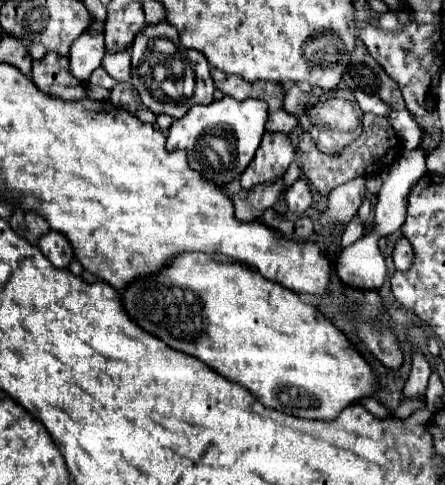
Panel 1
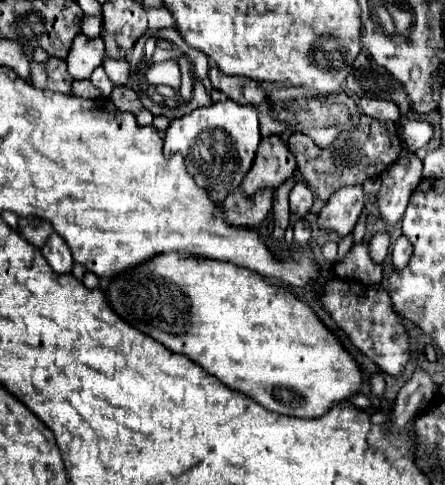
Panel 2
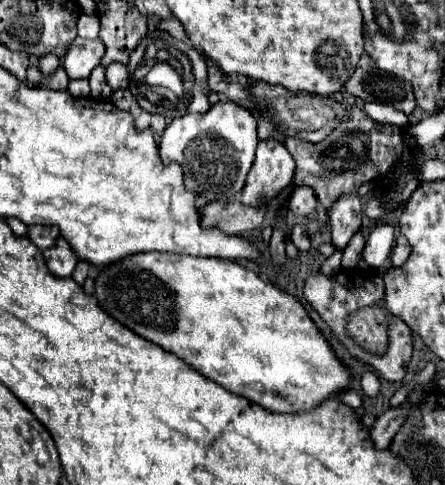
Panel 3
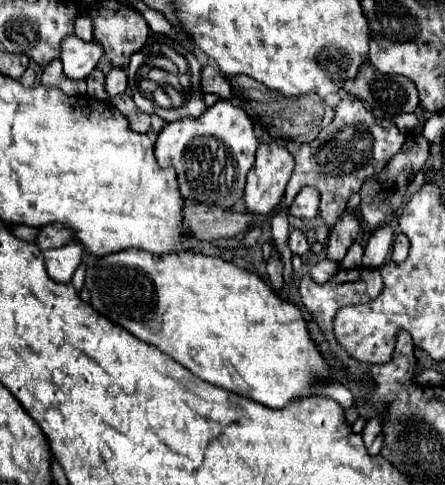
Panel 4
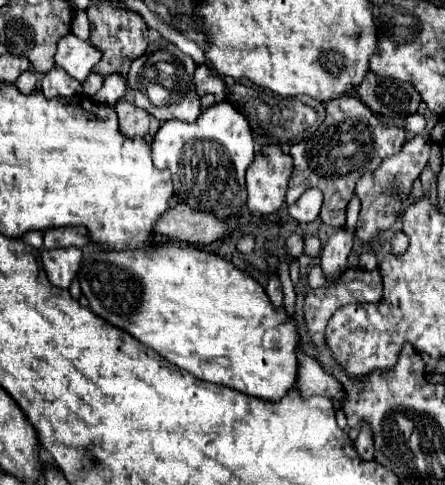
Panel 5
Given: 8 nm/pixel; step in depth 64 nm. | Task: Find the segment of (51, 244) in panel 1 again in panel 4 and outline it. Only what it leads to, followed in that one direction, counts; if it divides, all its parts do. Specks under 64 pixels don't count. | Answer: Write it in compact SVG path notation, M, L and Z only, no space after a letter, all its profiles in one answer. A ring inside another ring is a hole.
M70 242L62 248L56 250L46 250L44 252L44 264L48 270L48 276L54 282L60 284L70 284L72 274L76 272L76 268L82 262L82 246L78 242Z

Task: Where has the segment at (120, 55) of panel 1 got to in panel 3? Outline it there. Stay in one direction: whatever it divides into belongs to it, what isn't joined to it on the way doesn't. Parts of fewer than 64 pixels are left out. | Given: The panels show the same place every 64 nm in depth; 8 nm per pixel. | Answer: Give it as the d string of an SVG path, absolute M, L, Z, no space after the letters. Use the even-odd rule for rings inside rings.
M110 64L106 68L106 82L112 88L112 92L128 88L128 70L126 70L126 66L124 64Z

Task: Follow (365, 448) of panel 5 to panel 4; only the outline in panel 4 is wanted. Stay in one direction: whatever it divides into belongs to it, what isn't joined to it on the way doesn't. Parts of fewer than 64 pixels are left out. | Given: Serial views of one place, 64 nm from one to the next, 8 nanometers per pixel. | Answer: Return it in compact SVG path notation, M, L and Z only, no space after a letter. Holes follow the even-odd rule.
M370 418L362 430L362 440L370 456L376 456L380 452L380 420Z

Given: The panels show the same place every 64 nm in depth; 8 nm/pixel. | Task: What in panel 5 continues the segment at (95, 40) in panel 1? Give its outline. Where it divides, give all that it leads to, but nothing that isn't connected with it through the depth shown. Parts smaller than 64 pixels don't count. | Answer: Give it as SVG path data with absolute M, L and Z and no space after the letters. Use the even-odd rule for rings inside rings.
M72 32L62 36L54 56L56 66L78 82L86 80L86 76L92 72L98 60L100 60L100 52L96 52L96 48L92 48L90 42L76 38Z

